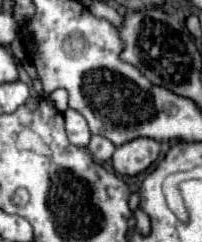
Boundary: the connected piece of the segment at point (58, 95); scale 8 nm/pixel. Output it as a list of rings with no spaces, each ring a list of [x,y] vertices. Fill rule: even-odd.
[[[63,88],[51,92],[51,94],[45,96],[45,98],[51,100],[51,104],[55,104],[55,108],[57,108],[59,112],[65,112],[65,110],[67,110],[67,92],[65,92]]]

